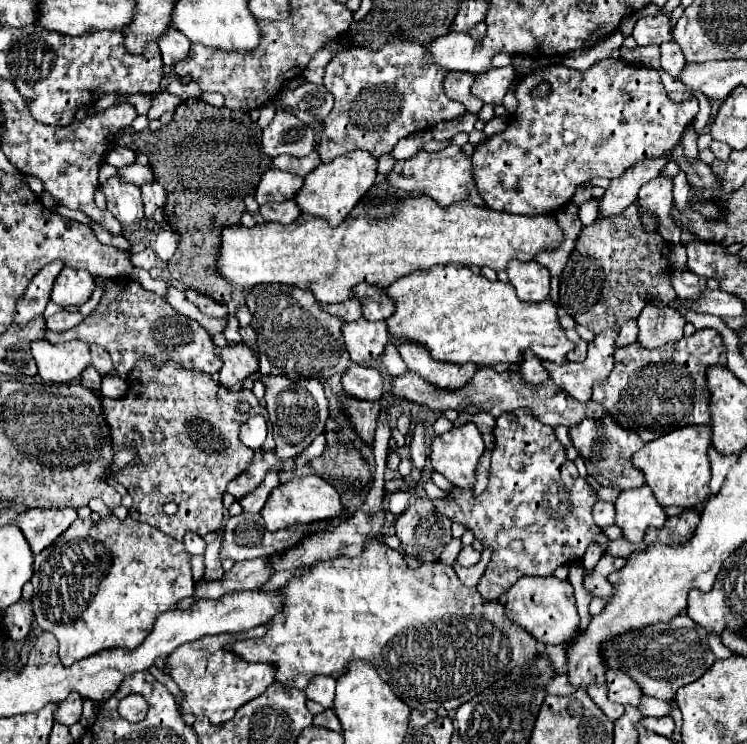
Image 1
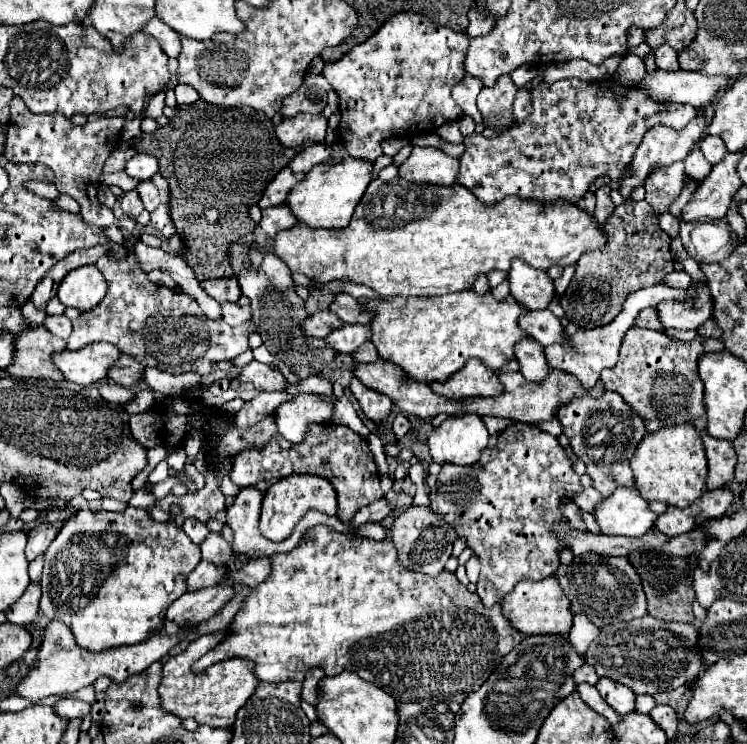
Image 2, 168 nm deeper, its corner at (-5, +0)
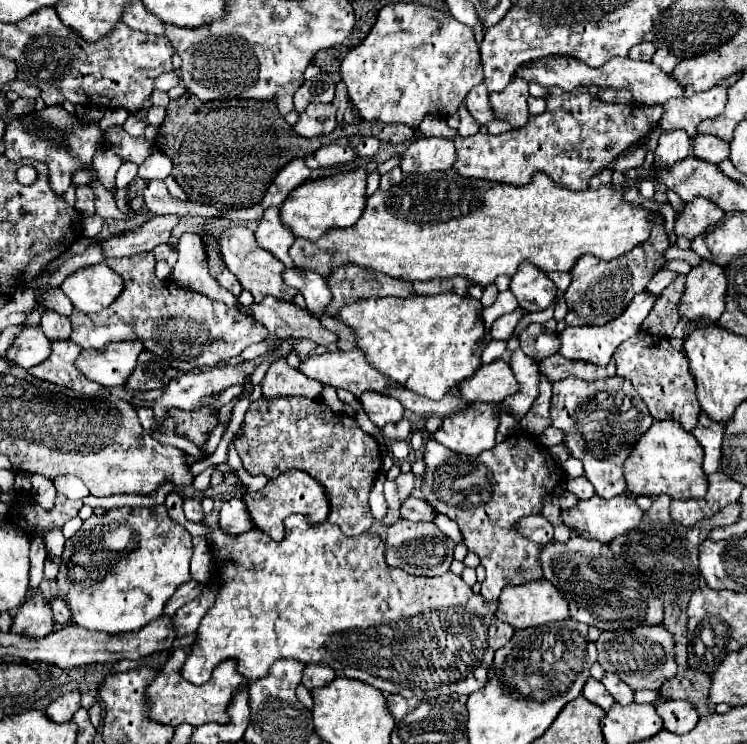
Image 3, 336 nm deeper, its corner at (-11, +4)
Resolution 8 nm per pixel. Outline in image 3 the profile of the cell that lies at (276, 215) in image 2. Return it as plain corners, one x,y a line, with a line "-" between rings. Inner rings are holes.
278,208
264,210
264,218
260,220
260,224
256,228
256,240
264,250
270,250
280,262
284,262
286,268
294,266
292,258
288,256
288,248
292,246
296,236
280,220
280,210

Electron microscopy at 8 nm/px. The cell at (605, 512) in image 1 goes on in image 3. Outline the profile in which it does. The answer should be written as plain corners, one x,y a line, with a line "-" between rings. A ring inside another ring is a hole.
584,476
582,478
570,478
566,482
566,490
572,492
572,494
576,494
580,500
588,500
588,498
592,498
596,494
594,492
594,486

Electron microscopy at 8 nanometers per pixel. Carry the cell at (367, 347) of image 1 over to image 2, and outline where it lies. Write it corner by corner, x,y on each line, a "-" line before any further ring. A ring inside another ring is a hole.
342,326
332,330
324,338
324,342
326,346
330,346
332,350
338,350
340,354
352,354
370,336
372,336
370,326

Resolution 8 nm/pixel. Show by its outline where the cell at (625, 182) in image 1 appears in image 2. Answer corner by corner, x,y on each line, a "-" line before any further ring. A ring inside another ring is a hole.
698,108
696,118
690,120
682,130
674,130
674,128
670,128
670,126
652,126
652,130
648,130
648,134
644,136
640,148
638,148
636,154
634,154
632,172
630,172
628,178
624,178
622,188
620,188
620,194
622,194
624,198
628,198
630,192
632,192
636,186
644,184
644,180
646,180
648,174
652,172
654,164
668,166
668,164
672,164
672,162
676,162
676,160
684,160
684,158
690,154
690,150
698,144
698,140
702,138
704,130
706,130
706,112
704,112
704,108

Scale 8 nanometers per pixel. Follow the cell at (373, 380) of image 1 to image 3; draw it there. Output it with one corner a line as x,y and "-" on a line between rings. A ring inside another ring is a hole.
364,392
360,400
368,418
380,428
384,428
388,422
398,422
404,414
404,406
396,398
386,396
386,394

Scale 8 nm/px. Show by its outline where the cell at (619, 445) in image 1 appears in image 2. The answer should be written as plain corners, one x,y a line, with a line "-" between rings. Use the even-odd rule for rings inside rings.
606,390
600,398
572,398
566,406
562,406
562,410
558,410
556,418
560,420
574,454
586,464
586,474
592,478
592,486
604,498
612,494
612,490
608,490
608,478
612,478
618,486
634,486
628,460
644,438
646,428
642,418
630,410
620,394

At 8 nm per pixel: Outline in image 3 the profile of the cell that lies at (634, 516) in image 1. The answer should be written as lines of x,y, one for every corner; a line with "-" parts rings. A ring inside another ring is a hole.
628,492
618,494
610,500
594,494
590,500
580,500
574,508
562,510
560,518
568,528
578,530
580,534
586,534
586,536
590,536
594,540
600,540
600,542
612,542
618,534
634,530
644,520
644,510
636,504
636,498
630,496

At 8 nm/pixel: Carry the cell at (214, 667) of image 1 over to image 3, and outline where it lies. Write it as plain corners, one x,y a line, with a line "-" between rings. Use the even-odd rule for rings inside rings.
176,648
172,652
172,656
168,658
168,662
164,664
160,676
150,684
146,694
152,702
152,710
150,710
152,720
156,720
160,724
172,724
172,726
178,726
182,722
190,722
194,726
202,726
206,722
226,724
228,722
228,706
230,706
234,694
240,690
240,686
248,684
248,680
238,672
236,660
224,660
214,668
212,678
206,684
196,686
196,684
180,678
182,676
180,668
182,668
184,660
188,658
188,652
190,652
188,648

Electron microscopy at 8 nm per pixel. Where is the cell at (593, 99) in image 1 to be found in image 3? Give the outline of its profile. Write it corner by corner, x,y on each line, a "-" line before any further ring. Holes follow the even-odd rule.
560,86
546,90
546,110
538,116
530,116
524,128
508,130
498,136
482,132
468,138
456,136
458,160
454,170
464,178
514,186
526,186
536,172
544,172
564,188
586,190
590,178
608,168
624,150
644,144
664,114
662,106
602,102
594,98
586,86
578,86
570,92
560,90

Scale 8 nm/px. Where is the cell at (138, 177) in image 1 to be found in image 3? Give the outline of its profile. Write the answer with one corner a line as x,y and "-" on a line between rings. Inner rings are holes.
94,168
90,170
78,170
74,176
72,176
72,186
82,186
82,184
92,184
98,180
98,174

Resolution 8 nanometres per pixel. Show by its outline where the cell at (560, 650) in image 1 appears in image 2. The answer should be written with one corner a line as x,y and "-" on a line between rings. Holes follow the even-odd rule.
578,614
578,616
574,616
574,626
572,626
570,634
568,634
568,640
570,640
570,644
572,644
576,650
586,652
588,646
590,646
590,642
592,642
598,634
600,634
600,630
598,630
586,616

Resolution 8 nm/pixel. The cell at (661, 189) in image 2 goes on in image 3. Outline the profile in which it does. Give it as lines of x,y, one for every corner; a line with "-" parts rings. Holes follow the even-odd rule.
674,130
672,134
662,134
658,140
658,148
654,152
654,170
656,170
656,192
668,192
668,186
658,180
658,172
674,166
690,154
690,138
682,130

